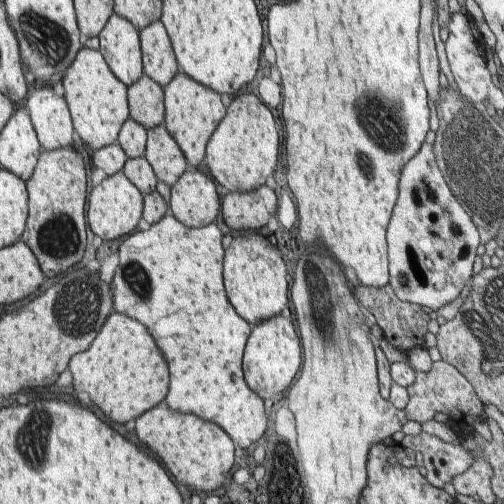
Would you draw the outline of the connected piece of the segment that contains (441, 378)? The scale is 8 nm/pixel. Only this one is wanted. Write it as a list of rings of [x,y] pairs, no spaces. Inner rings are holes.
[[[385,338],[380,340],[379,346],[391,364],[394,362],[406,362],[416,373],[414,382],[407,386],[409,401],[404,410],[406,416],[408,416],[408,421],[414,420],[414,422],[424,424],[424,422],[434,420],[436,412],[443,412],[452,420],[456,420],[456,422],[464,422],[464,426],[472,426],[476,416],[482,417],[482,412],[484,412],[483,402],[480,402],[480,399],[476,396],[470,381],[465,376],[462,376],[454,366],[441,360],[433,362],[432,368],[429,368],[428,371],[416,370],[412,366],[409,356],[392,346]]]

